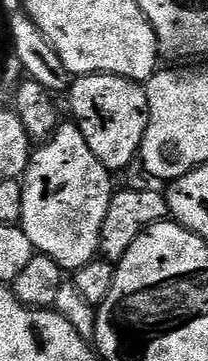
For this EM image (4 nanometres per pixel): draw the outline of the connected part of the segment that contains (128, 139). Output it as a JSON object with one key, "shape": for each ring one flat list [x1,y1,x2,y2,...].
{"shape":[[82,75,73,78,66,98,72,106,71,118,82,137,86,137,90,153,94,153,109,172,117,173,137,162,148,124,148,98,141,84,117,75]]}

